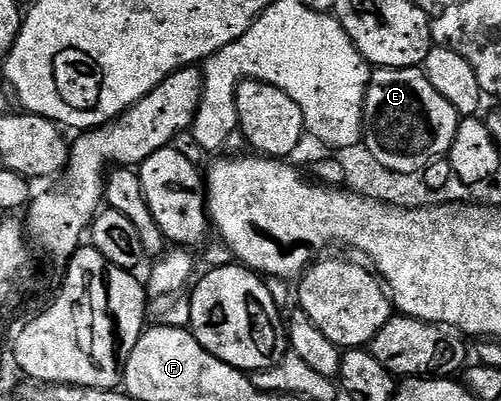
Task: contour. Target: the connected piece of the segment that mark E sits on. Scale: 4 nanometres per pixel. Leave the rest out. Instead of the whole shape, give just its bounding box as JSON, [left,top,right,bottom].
[362,67,459,174]

